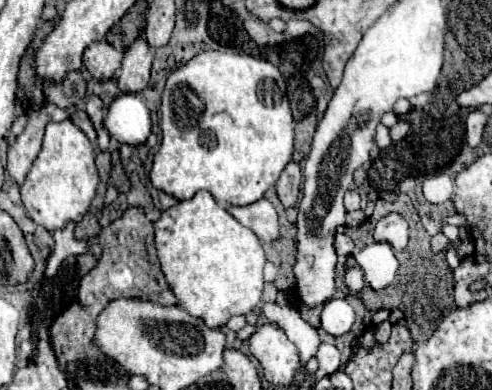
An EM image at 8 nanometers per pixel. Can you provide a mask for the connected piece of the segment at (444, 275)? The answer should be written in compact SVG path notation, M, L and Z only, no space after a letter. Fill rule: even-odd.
M399 194L399 200L395 200L395 202L387 202L387 200L379 198L375 202L373 216L367 218L367 222L363 222L357 228L345 228L345 234L355 242L355 246L359 246L359 248L367 246L367 242L371 242L371 234L367 234L367 232L373 232L375 222L383 214L389 214L389 212L397 212L397 214L401 214L409 222L411 238L409 238L409 246L407 246L407 258L405 258L405 252L397 254L397 258L401 262L399 264L399 274L397 274L395 282L391 286L383 288L383 290L363 290L359 294L349 294L349 290L339 290L337 288L335 298L343 298L343 300L351 302L355 312L357 312L357 322L355 322L351 334L339 338L341 340L341 348L351 348L355 344L357 334L361 334L363 328L367 328L371 324L371 316L377 310L381 310L381 308L387 308L387 310L399 308L405 314L405 320L407 320L409 330L411 330L411 338L417 344L425 342L435 332L435 328L439 326L439 320L443 320L443 316L447 316L447 312L457 308L455 302L453 302L453 272L449 270L449 266L445 262L445 254L433 254L431 252L431 246L429 246L429 238L431 236L427 234L425 226L421 224L421 218L419 218L417 210L413 208L413 204L411 204L407 194Z

